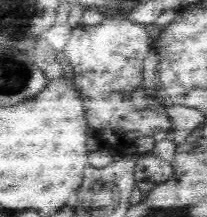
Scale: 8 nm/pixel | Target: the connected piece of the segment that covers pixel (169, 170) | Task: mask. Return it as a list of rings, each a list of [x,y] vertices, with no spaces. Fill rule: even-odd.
[[[142,155],[135,172],[135,185],[146,195],[156,185],[164,183],[173,175],[173,168],[170,162],[160,157],[148,157]]]

